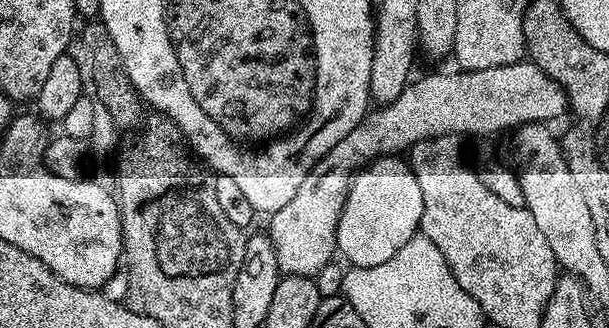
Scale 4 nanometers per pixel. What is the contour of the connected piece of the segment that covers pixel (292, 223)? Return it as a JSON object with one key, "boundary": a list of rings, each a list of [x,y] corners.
{"boundary":[[[528,59],[499,67],[456,72],[417,77],[393,102],[366,113],[360,125],[347,131],[347,135],[343,135],[343,139],[311,167],[295,199],[279,207],[279,211],[268,218],[267,235],[275,247],[282,274],[316,278],[317,272],[335,257],[339,215],[349,194],[353,174],[360,173],[378,157],[401,155],[423,139],[452,133],[489,137],[492,133],[501,133],[504,129],[513,131],[530,123],[553,123],[569,109],[569,100],[561,85]]]}

